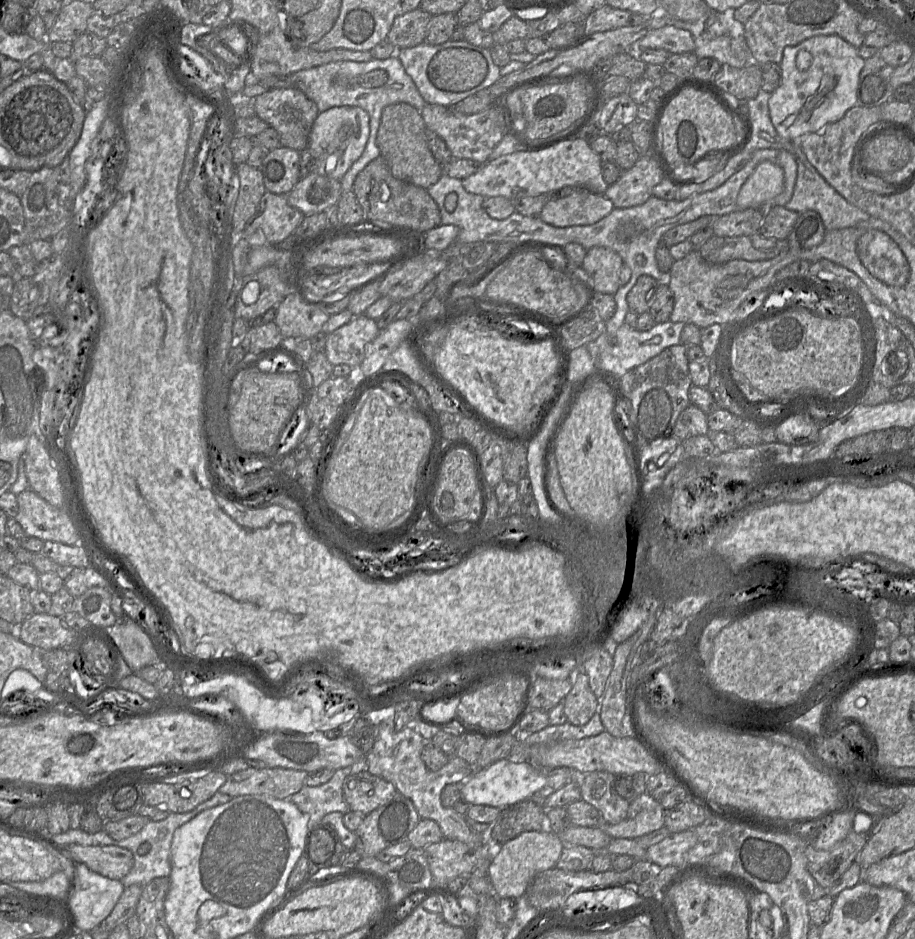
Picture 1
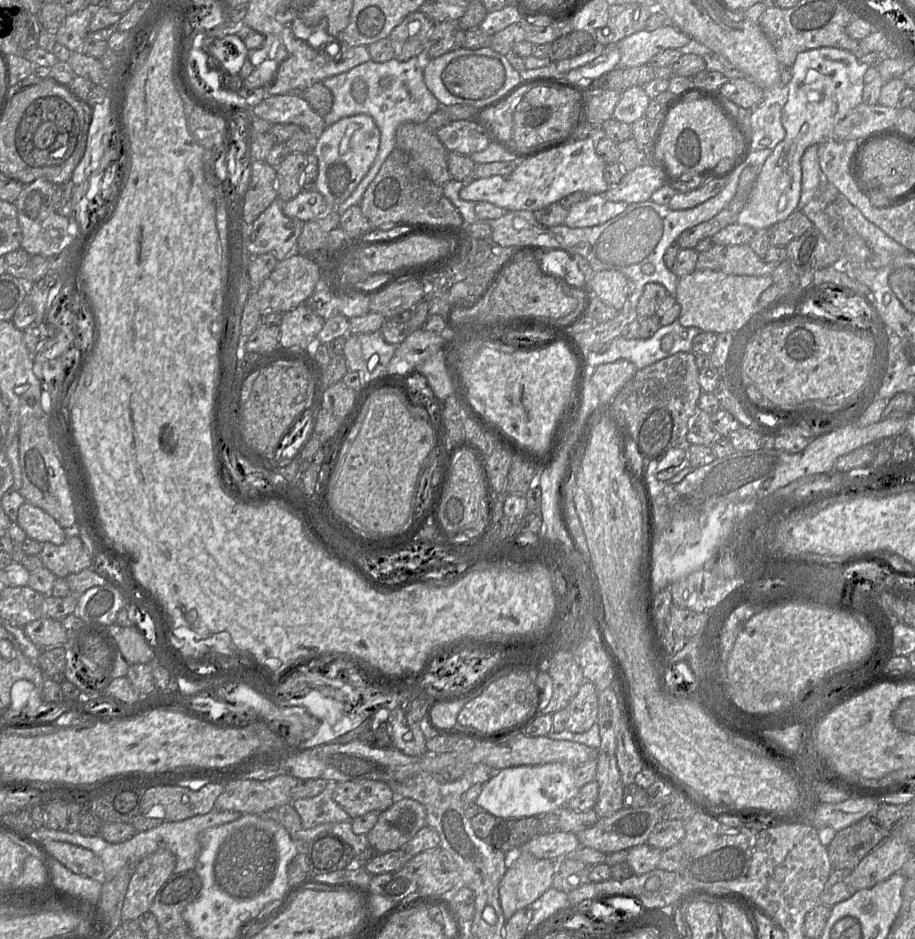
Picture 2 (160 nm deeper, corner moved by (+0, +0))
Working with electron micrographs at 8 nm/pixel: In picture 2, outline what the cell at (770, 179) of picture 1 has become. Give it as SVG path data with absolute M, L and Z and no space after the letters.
M821 47L799 53L791 68L792 78L782 93L781 121L785 137L760 168L748 201L737 218L737 223L757 232L785 220L797 210L801 194L801 157L809 146L830 139L835 126L863 103L863 78L869 65L847 50Z

